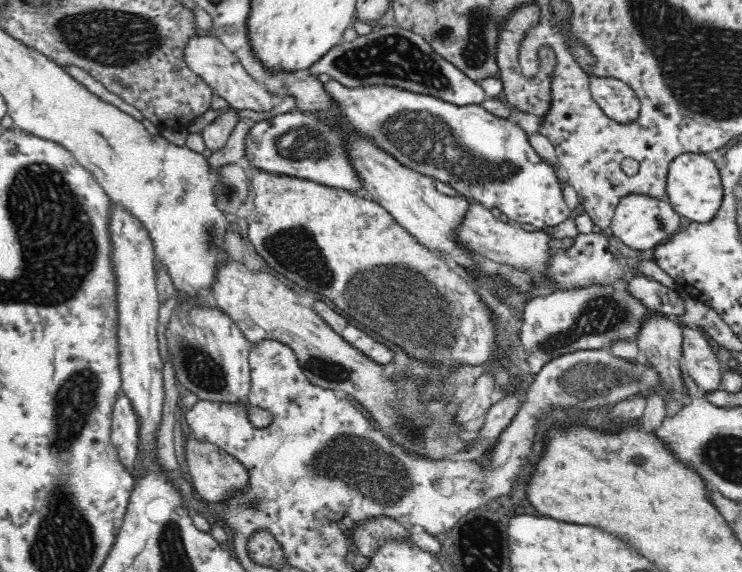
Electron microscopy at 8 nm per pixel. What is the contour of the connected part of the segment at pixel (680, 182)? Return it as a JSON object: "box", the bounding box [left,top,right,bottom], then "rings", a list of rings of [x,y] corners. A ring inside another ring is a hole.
{"box":[665,153,723,222],"rings":[[[685,153],[670,162],[665,184],[670,207],[690,222],[710,222],[722,204],[723,186],[718,168],[704,155]]]}

